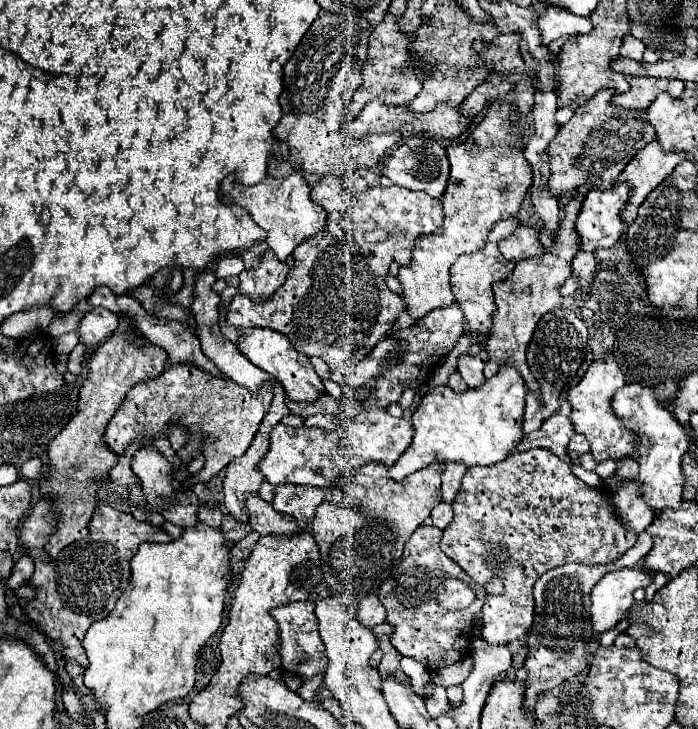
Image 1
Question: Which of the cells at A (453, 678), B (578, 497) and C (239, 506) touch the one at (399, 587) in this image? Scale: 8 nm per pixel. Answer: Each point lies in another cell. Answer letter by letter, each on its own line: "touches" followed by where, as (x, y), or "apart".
A: touches (450, 664)
B: touches (447, 555)
C: apart

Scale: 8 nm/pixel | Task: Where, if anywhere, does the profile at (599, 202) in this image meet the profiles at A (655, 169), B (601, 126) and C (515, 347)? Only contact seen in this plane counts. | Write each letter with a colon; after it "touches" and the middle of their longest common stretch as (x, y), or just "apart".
A: touches (626, 200)
B: touches (600, 189)
C: touches (577, 217)

